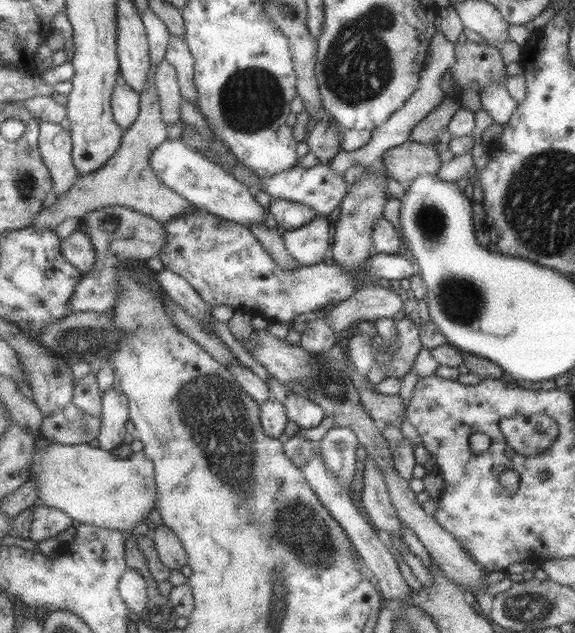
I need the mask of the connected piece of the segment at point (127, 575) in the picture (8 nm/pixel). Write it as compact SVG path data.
M129 566L119 582L118 588L131 611L143 615L148 614L146 606L150 595L148 581L142 573L141 570Z

